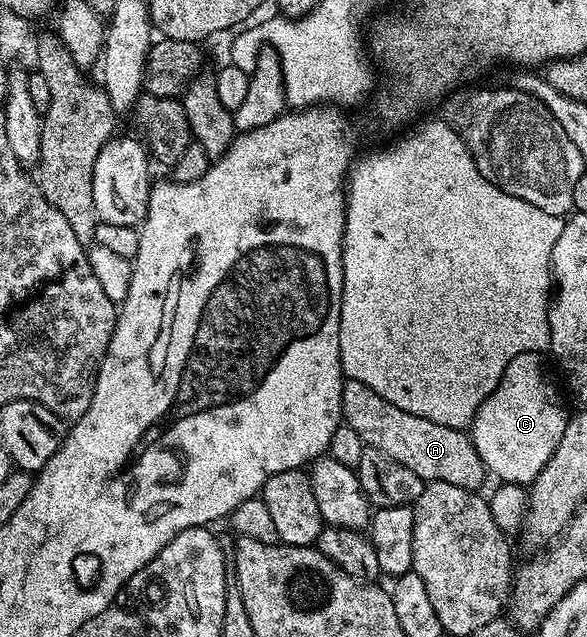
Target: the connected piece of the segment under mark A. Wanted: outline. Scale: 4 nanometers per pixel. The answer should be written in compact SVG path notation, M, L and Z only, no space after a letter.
M344 379L341 406L342 423L353 426L353 430L361 434L366 447L381 450L381 454L393 458L393 462L409 466L409 470L424 482L450 482L474 492L482 489L483 479L488 479L489 473L481 462L481 454L477 454L470 435L462 428L450 428L429 422L429 418L417 418L417 414L409 414L409 410L400 410L385 402L381 394L369 390L365 382L356 380Z

